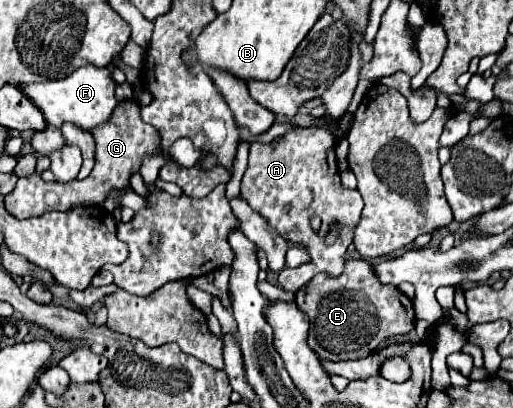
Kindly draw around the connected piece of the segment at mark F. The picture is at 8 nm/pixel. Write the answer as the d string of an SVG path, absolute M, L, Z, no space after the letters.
M84 65L60 81L26 83L26 85L18 83L18 87L40 109L46 123L50 123L54 127L62 127L62 123L70 121L70 123L82 127L84 131L90 131L92 127L108 121L114 107L118 105L118 99L114 97L116 83L112 81L112 69L110 67L100 69L94 65Z

